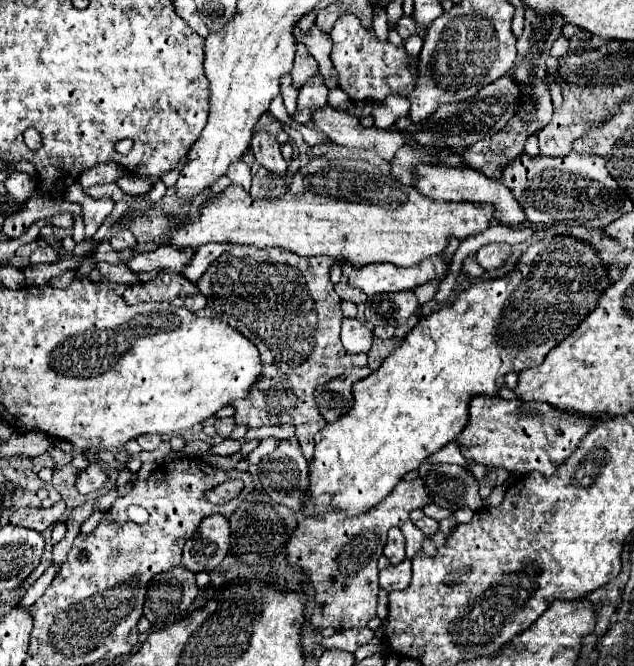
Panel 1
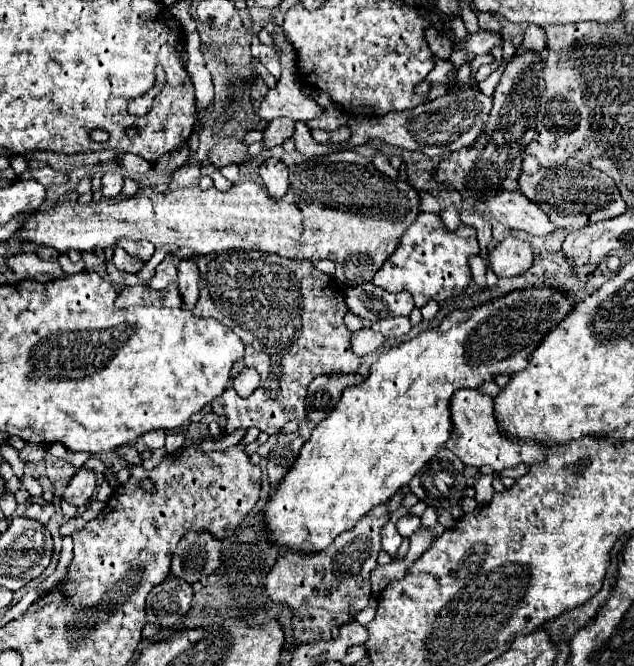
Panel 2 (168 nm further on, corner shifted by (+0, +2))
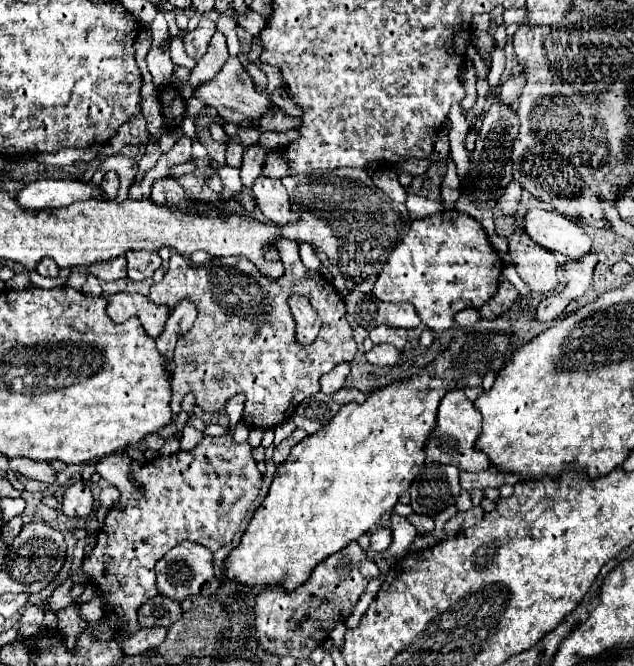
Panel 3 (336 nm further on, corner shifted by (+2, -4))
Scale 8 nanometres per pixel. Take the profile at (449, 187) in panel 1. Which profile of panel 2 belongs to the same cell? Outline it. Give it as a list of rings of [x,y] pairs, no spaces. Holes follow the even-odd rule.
[[[499,192],[497,196],[487,198],[485,204],[491,216],[507,228],[523,230],[533,236],[553,234],[557,230],[547,214],[527,196],[521,196],[521,192]]]

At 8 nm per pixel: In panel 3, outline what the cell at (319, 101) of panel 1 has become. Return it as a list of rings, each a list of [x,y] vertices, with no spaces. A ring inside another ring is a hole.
[[[251,144],[245,148],[243,154],[243,166],[241,166],[241,182],[245,186],[253,186],[253,182],[259,178],[263,170],[263,162],[267,158],[267,148],[261,144]]]

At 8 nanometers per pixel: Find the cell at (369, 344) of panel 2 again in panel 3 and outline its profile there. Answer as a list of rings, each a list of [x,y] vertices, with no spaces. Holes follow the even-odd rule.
[[[375,344],[365,356],[375,366],[393,366],[399,360],[399,350],[391,344]]]

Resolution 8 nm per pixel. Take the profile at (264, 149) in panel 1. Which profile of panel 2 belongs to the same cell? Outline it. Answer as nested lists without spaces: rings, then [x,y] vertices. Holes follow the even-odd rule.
[[[275,158],[265,160],[261,164],[261,168],[259,168],[259,174],[261,174],[263,186],[267,188],[269,198],[279,200],[279,198],[285,196],[285,192],[287,192],[287,176],[289,176],[289,170],[287,170],[285,164],[279,164]]]

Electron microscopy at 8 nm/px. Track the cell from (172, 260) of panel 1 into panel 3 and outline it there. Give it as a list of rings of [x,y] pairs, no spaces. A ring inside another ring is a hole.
[[[125,256],[113,258],[111,262],[101,262],[99,266],[91,266],[89,274],[101,278],[101,280],[117,280],[117,278],[127,278],[127,262]]]

